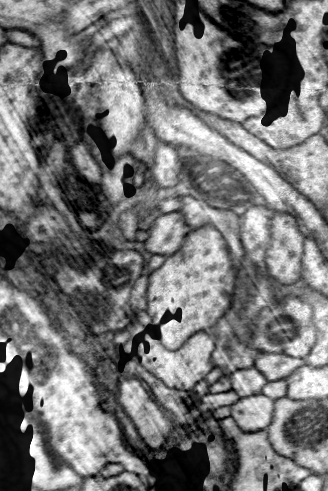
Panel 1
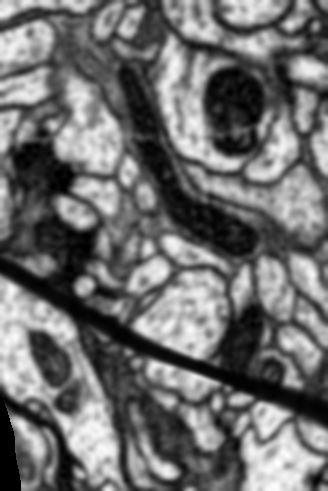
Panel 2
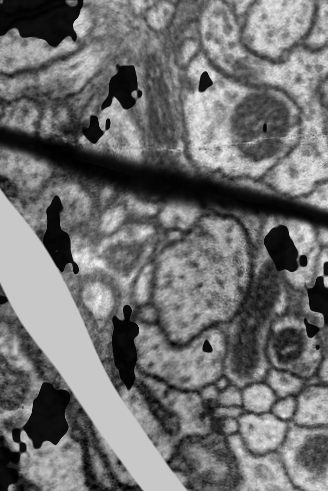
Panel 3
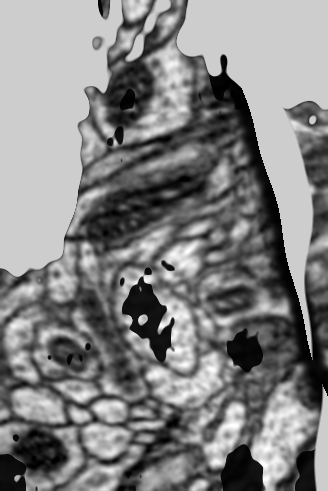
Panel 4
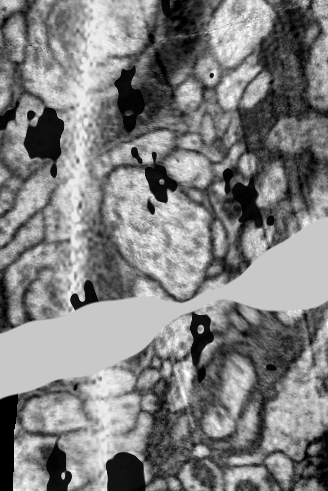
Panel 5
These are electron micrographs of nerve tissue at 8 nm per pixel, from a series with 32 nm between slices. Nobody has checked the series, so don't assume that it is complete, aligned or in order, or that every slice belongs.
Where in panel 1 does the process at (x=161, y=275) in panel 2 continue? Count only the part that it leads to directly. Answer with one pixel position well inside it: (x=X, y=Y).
(x=166, y=233)

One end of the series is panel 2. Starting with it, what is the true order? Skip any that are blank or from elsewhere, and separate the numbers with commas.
2, 5, 3, 4, 1

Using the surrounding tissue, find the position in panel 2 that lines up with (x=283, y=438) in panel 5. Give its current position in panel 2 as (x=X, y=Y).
(x=105, y=465)

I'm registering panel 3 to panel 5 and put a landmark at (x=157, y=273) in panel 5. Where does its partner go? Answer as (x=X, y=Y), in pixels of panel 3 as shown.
(x=206, y=316)

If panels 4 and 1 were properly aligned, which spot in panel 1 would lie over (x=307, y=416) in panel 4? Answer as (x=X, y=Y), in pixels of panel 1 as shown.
(x=43, y=393)

